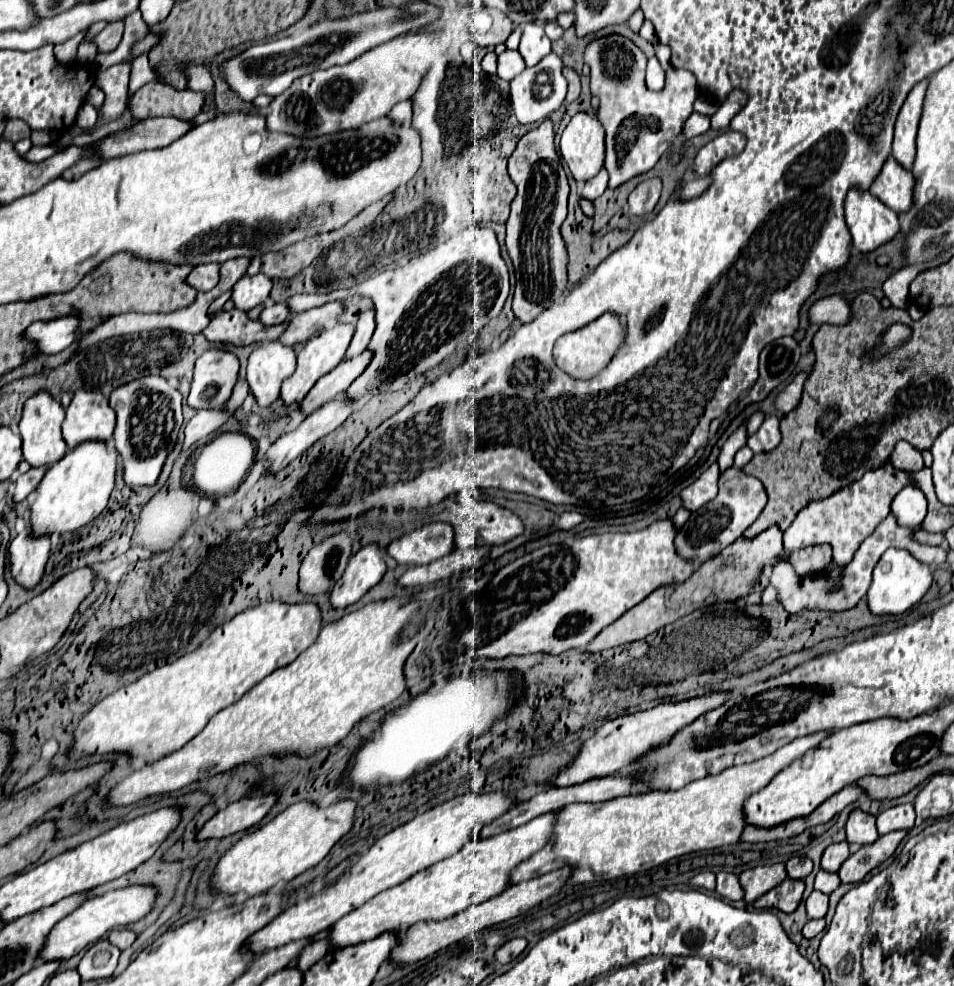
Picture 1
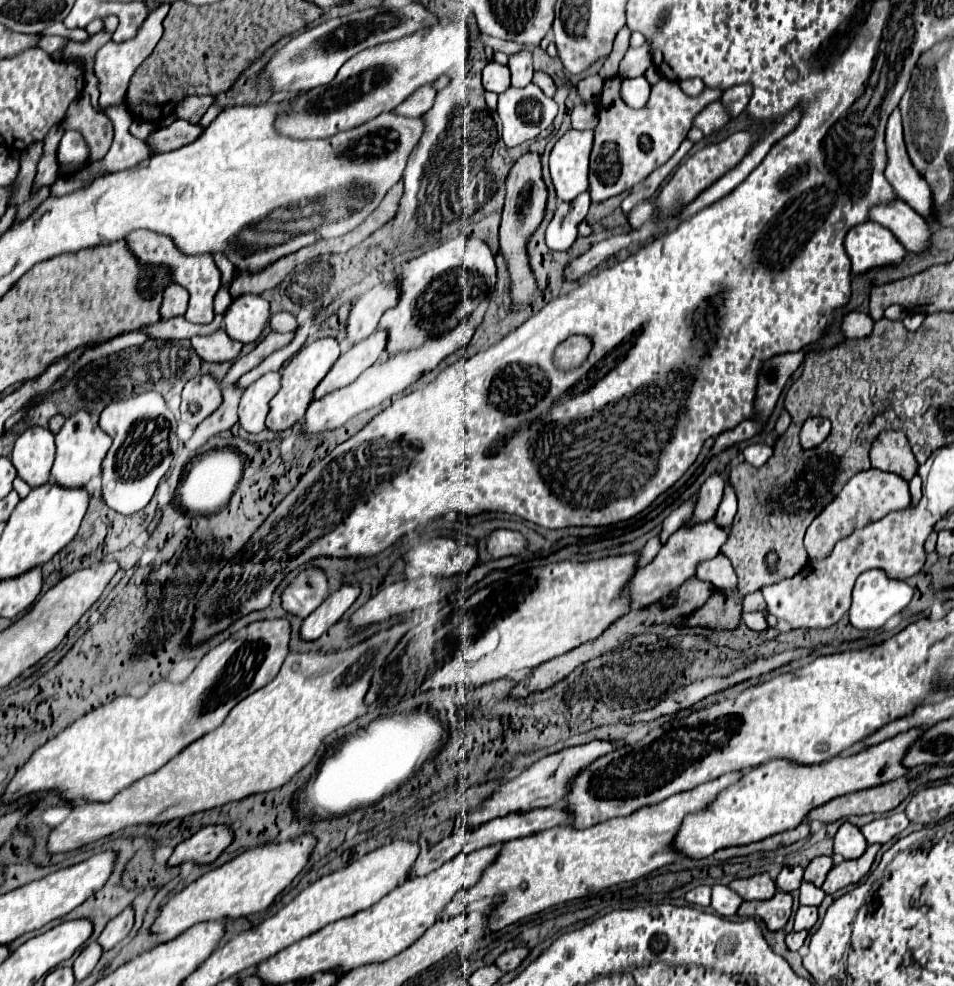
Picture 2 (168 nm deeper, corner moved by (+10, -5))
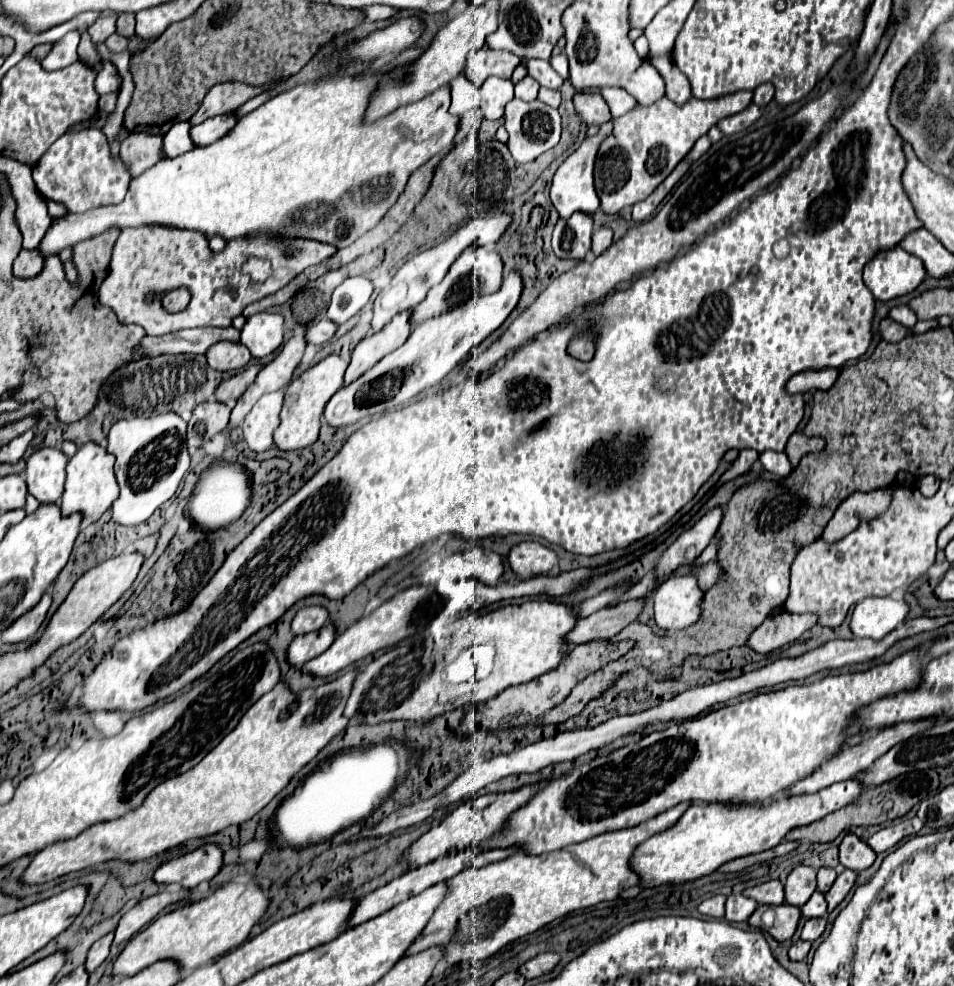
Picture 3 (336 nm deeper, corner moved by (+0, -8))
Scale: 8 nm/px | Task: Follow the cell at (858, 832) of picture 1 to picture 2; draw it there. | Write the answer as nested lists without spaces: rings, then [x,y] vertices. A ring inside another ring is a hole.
[[[844,822],[834,836],[834,852],[842,854],[846,860],[858,858],[866,850],[866,846],[868,842],[860,832],[860,828],[850,822]]]

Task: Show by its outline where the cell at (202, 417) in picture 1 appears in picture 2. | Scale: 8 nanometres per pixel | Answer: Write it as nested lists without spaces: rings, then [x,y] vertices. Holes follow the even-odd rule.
[[[228,386],[222,392],[224,392],[222,406],[214,414],[210,414],[210,418],[206,418],[196,426],[192,438],[184,444],[188,450],[198,450],[210,436],[216,436],[218,432],[224,432],[238,422],[238,402],[240,402],[242,390]]]

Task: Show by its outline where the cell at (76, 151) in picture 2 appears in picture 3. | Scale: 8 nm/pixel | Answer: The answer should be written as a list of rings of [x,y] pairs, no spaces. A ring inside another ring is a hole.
[[[84,127],[56,139],[32,169],[36,191],[48,199],[62,203],[68,213],[84,213],[104,205],[116,205],[124,199],[132,175],[122,159],[112,157],[106,135],[96,127]]]

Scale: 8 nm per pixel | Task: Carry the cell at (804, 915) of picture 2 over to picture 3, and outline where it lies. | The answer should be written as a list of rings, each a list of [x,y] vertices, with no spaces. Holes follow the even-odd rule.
[[[816,917],[816,919],[808,919],[802,927],[802,939],[804,941],[816,941],[822,933],[824,933],[824,927],[826,927],[826,917]]]

